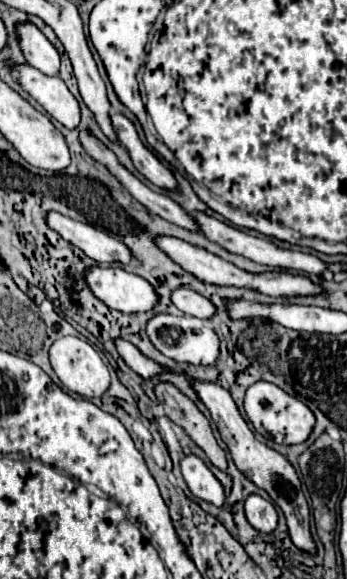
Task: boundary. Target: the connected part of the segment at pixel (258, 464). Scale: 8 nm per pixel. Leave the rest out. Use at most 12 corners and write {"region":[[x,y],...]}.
{"region":[[188,378],[238,470],[282,508],[294,546],[316,554],[292,464],[258,442],[228,390]]}

